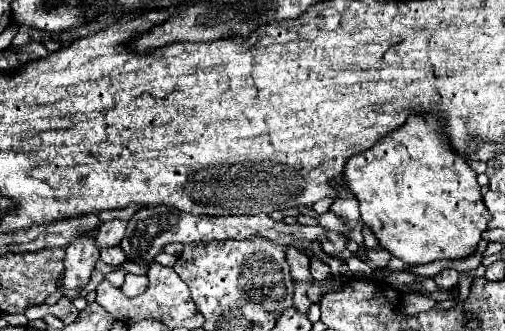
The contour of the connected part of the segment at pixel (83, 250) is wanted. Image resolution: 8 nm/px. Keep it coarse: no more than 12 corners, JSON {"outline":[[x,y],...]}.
{"outline":[[93,238],[65,250],[63,286],[83,290],[99,260]]}

